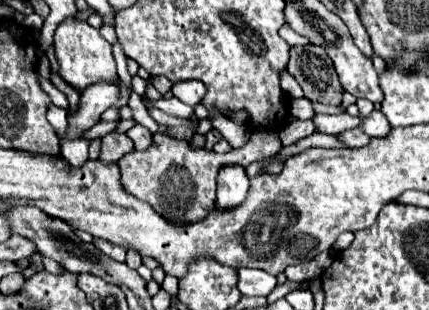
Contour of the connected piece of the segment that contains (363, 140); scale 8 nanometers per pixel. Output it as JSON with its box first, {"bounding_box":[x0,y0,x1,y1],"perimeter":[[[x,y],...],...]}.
{"bounding_box":[337,130,369,148],"perimeter":[[[345,130],[341,134],[337,134],[337,138],[347,146],[347,148],[359,148],[359,146],[365,146],[369,142],[369,136],[363,134],[363,130]]]}

